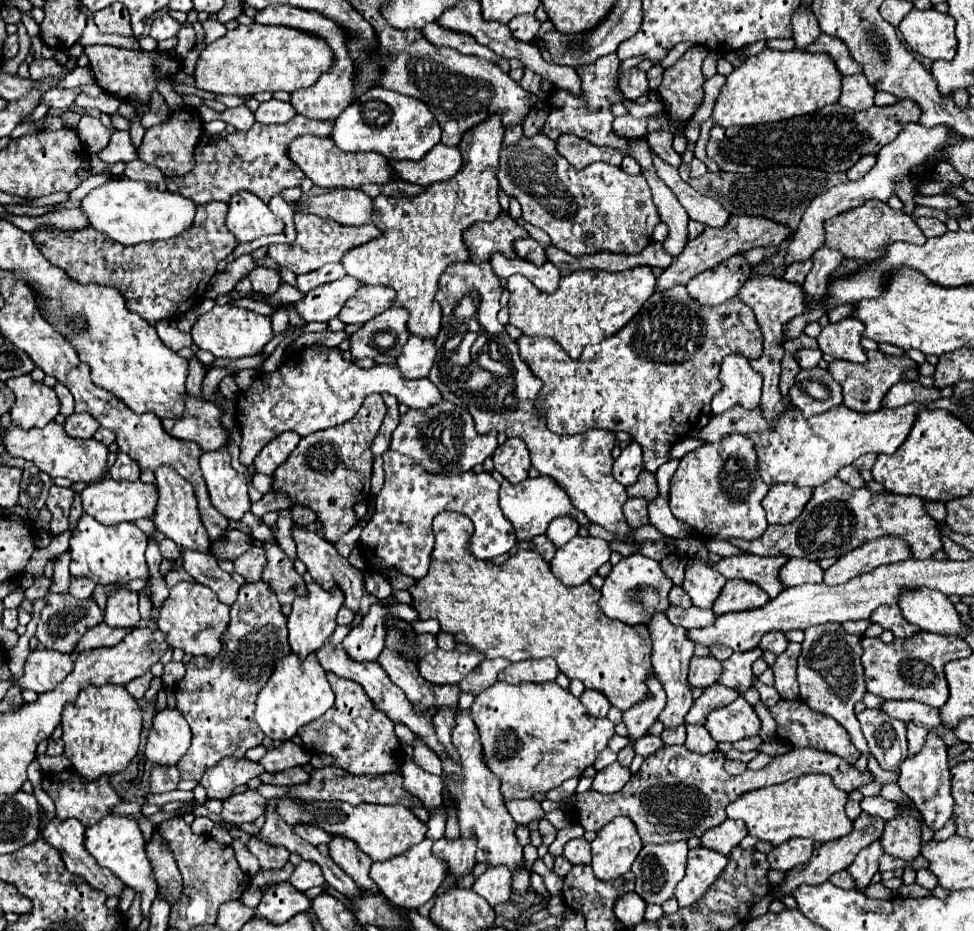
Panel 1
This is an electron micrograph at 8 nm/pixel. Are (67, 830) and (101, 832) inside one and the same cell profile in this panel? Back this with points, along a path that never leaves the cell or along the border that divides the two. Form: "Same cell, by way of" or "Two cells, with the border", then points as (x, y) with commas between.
Two cells, with the border (87, 828), (84, 839), (86, 851), (90, 853), (100, 867), (109, 869), (127, 886)

